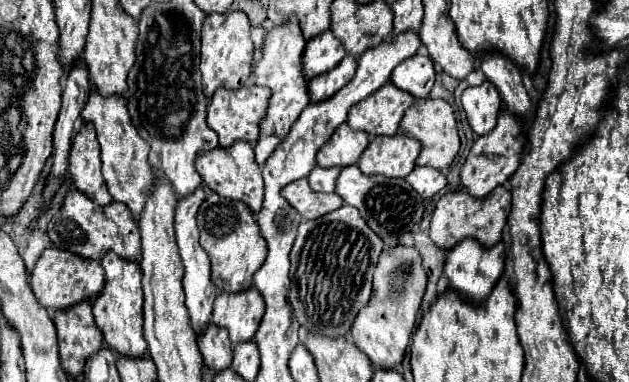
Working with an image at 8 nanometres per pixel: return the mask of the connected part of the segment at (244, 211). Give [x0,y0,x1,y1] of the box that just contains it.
[196,194,266,292]

